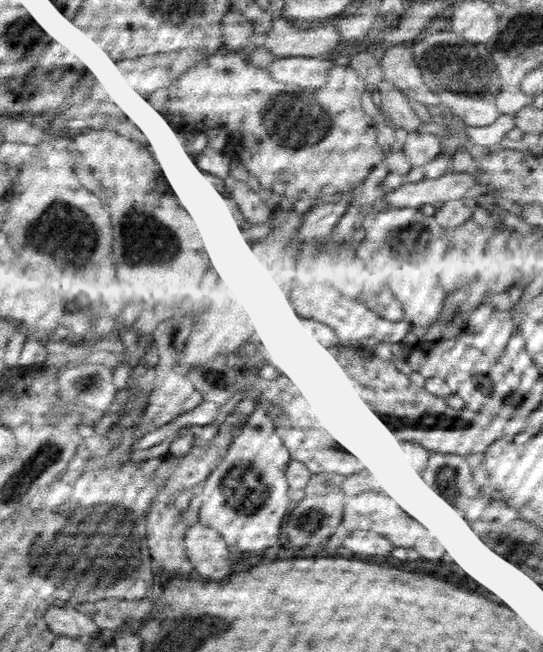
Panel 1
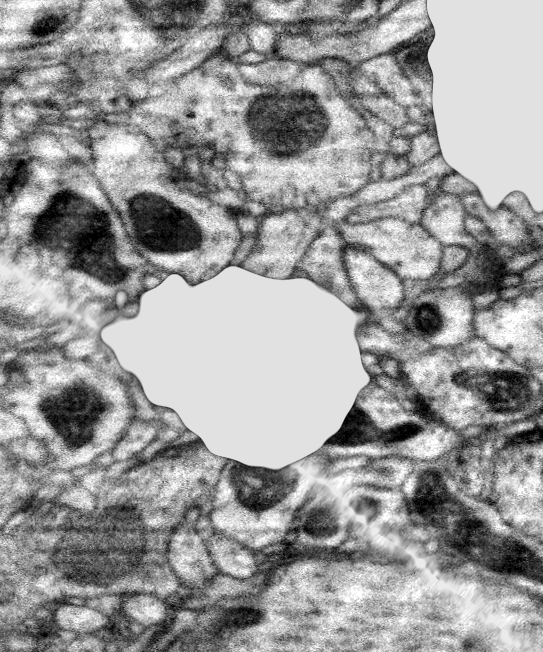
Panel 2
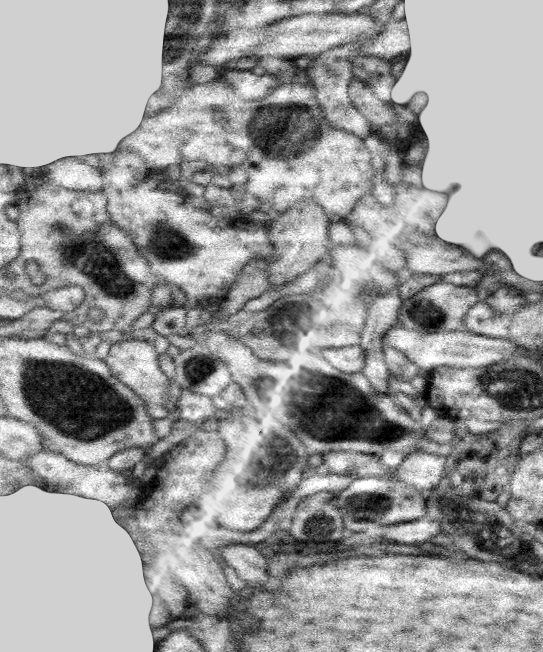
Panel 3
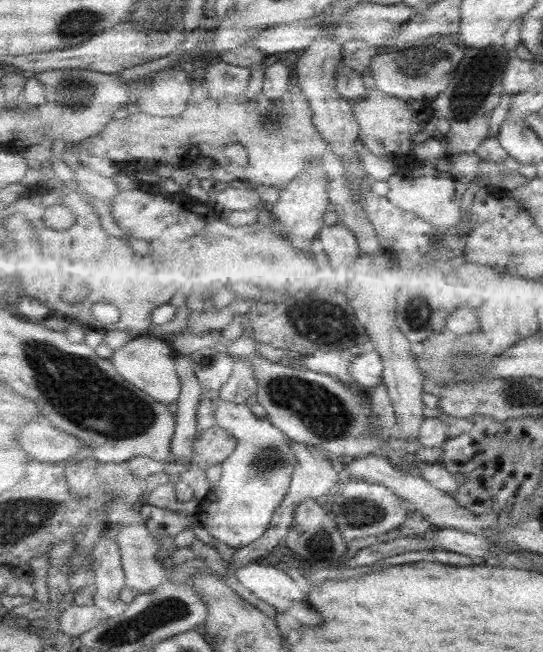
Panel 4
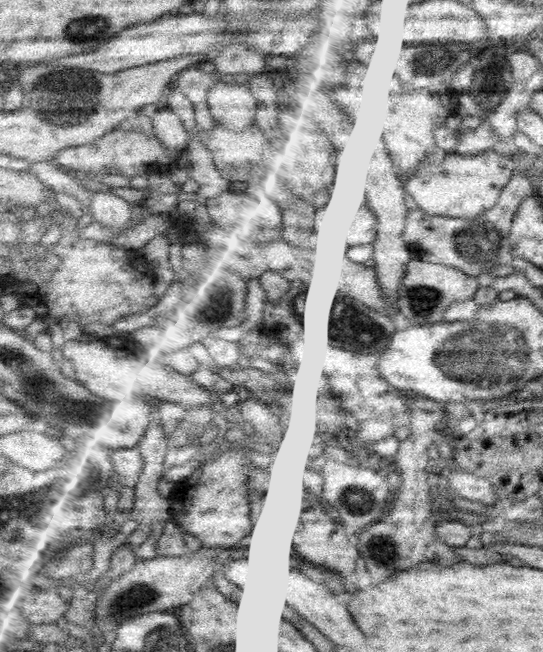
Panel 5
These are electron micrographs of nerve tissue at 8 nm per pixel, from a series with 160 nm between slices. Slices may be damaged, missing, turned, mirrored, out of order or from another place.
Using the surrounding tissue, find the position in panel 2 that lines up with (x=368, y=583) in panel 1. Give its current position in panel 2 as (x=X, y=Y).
(x=375, y=581)

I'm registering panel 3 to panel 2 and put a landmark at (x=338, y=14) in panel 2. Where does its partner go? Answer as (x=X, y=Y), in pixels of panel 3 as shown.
(x=341, y=25)

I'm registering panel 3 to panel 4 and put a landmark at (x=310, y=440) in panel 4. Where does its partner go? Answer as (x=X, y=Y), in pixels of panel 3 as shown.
(x=306, y=433)

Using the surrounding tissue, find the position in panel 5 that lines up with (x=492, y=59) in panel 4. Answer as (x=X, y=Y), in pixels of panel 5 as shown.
(x=512, y=55)

